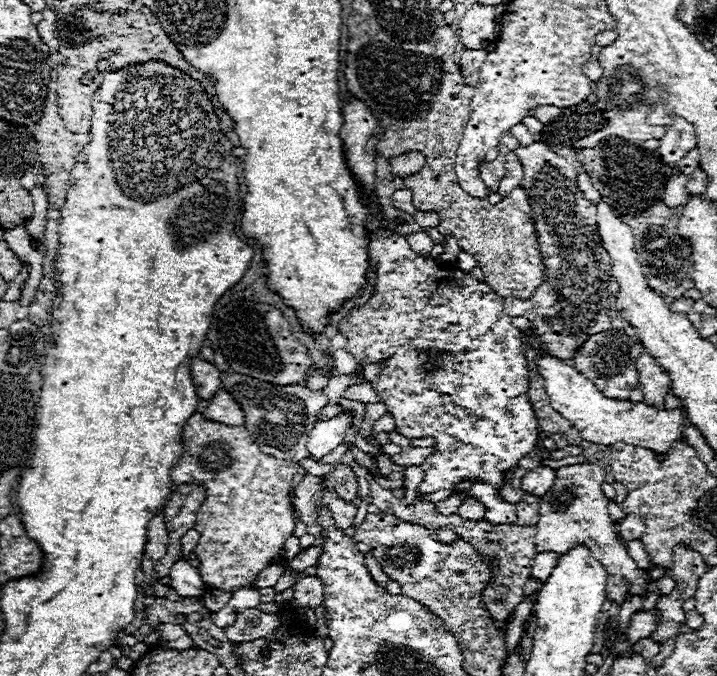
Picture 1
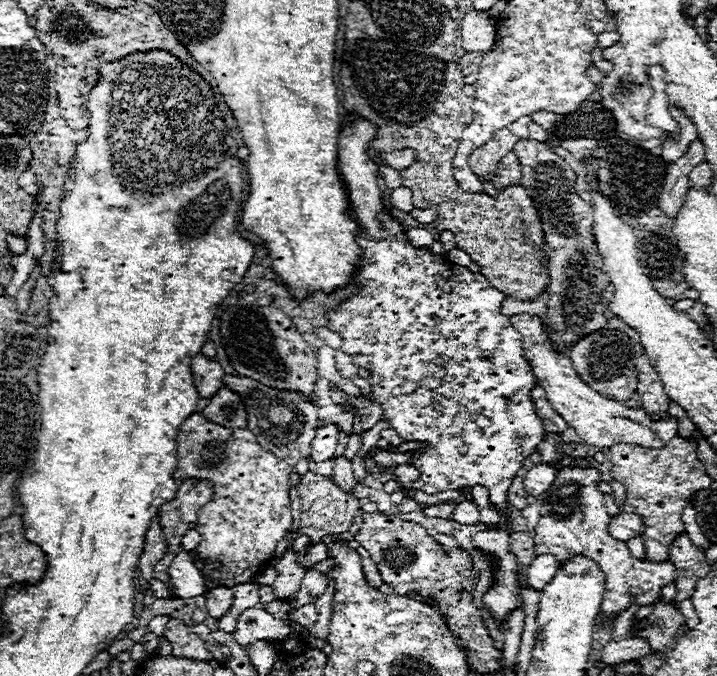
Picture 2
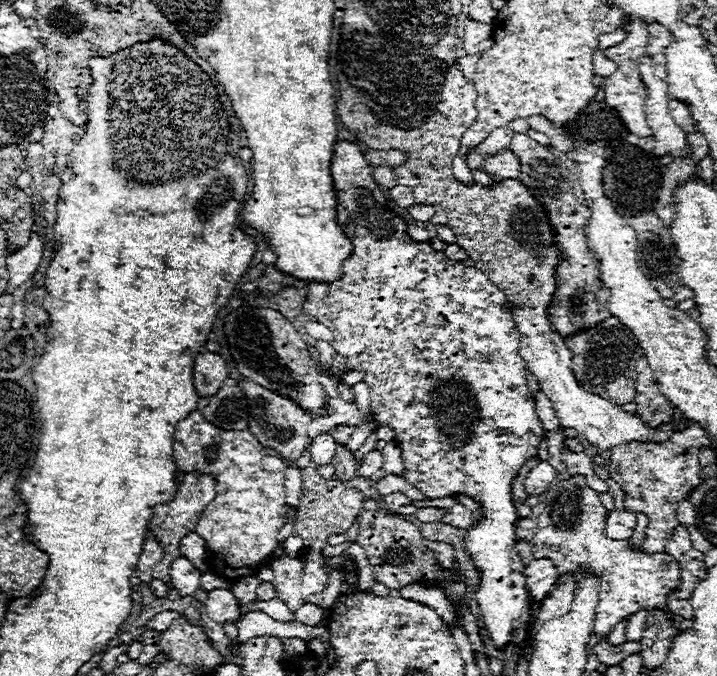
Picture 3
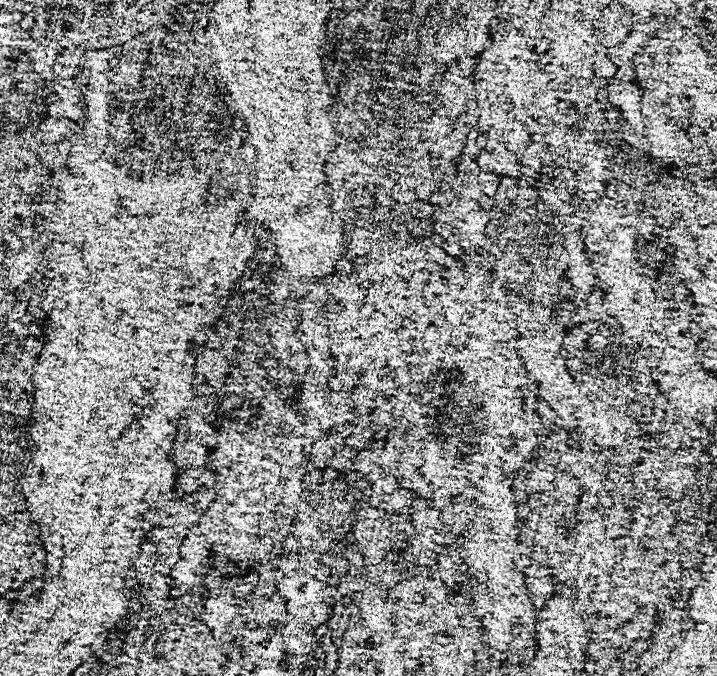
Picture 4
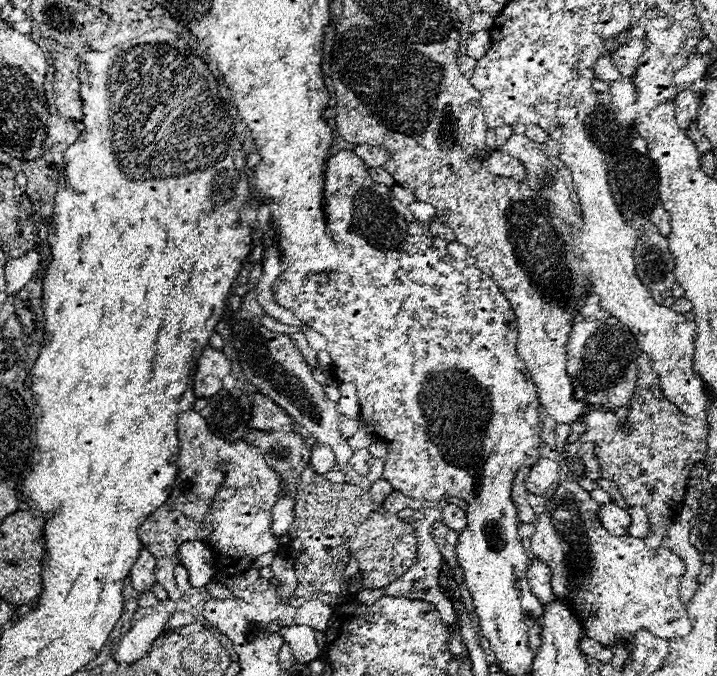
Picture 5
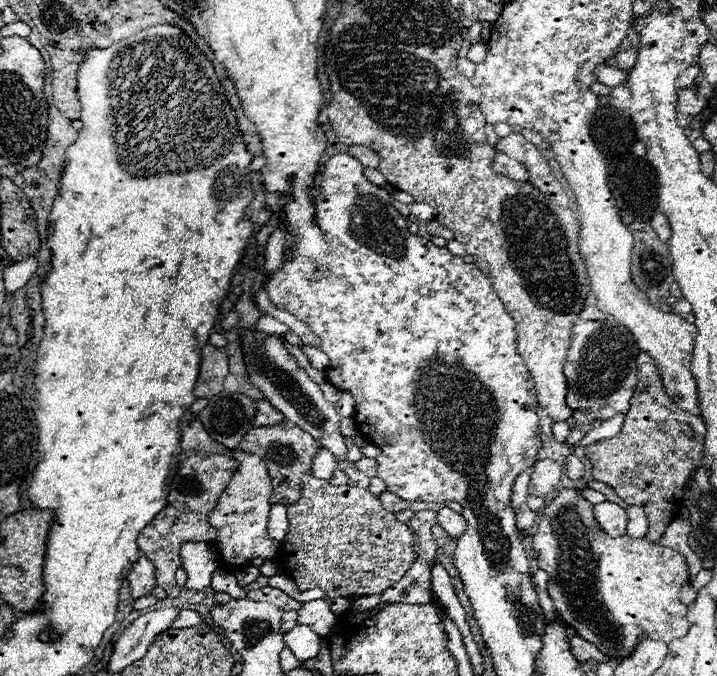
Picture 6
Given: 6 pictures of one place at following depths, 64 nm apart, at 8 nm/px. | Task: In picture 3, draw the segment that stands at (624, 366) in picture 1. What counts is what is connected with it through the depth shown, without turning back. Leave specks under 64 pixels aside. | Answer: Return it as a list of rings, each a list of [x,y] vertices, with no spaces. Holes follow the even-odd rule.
[[[610,316],[592,328],[578,330],[576,334],[568,336],[564,342],[568,350],[572,352],[570,368],[586,392],[598,394],[600,398],[614,404],[624,404],[624,402],[634,400],[636,396],[636,370],[634,368],[636,368],[636,360],[642,358],[644,352],[636,336],[628,328],[624,328],[624,324],[620,324],[616,316]]]

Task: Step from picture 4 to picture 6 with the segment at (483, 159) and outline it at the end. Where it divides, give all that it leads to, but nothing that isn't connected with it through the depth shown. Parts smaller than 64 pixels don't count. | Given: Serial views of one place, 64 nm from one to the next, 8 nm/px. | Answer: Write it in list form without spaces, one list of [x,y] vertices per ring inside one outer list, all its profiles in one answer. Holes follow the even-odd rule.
[[[496,154],[496,160],[494,160],[494,168],[496,172],[512,178],[512,180],[520,180],[520,182],[526,182],[528,180],[528,170],[524,168],[524,164],[512,160],[510,156],[506,154]]]

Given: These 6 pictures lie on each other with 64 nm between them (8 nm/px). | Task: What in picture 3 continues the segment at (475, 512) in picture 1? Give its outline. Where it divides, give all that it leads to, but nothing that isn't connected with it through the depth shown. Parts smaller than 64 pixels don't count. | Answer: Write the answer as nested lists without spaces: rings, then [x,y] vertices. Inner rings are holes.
[[[456,504],[446,512],[442,522],[450,524],[450,526],[456,526],[456,528],[470,528],[474,524],[474,514],[470,510],[466,510],[466,506]]]

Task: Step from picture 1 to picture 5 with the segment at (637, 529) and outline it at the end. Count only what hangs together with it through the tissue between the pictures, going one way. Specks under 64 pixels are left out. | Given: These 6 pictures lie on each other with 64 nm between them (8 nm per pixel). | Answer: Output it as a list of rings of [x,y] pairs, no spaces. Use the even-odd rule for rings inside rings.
[[[606,502],[600,506],[598,510],[598,516],[600,516],[600,524],[604,524],[604,528],[612,534],[612,536],[622,536],[628,532],[628,522],[630,522],[630,516],[624,508],[616,506],[614,502]]]

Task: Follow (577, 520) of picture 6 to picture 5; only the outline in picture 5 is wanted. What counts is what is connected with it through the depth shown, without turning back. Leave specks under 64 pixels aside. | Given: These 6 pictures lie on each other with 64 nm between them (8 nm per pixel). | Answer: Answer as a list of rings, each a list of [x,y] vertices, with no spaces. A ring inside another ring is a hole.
[[[564,482],[546,502],[538,518],[538,530],[530,540],[530,550],[536,562],[550,570],[554,600],[576,616],[586,638],[596,640],[608,650],[628,646],[640,630],[664,640],[688,634],[690,618],[686,606],[676,610],[680,608],[678,588],[686,574],[680,554],[664,546],[650,548],[642,538],[608,534],[598,522],[598,508],[576,482]]]

